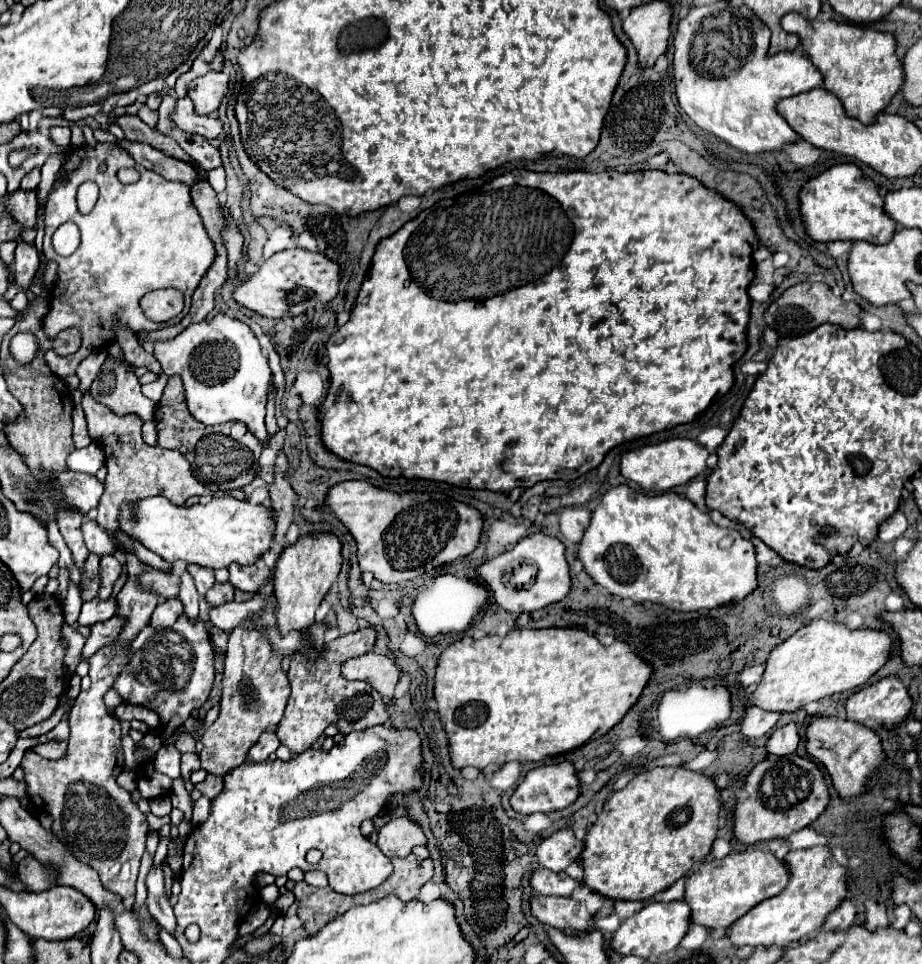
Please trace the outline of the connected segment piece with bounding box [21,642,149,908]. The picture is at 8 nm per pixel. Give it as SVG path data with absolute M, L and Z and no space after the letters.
M115 642L111 644L111 646L105 646L105 648L101 648L99 652L95 652L95 656L91 656L89 658L89 664L91 664L91 668L89 668L89 676L91 676L91 690L89 692L81 692L79 696L77 696L77 700L75 700L75 704L71 706L71 710L69 710L69 748L67 748L67 754L63 756L63 758L59 758L59 760L47 760L47 758L43 758L43 756L39 756L39 754L35 754L31 748L25 752L25 756L23 756L23 762L21 762L21 766L23 766L23 770L25 770L25 782L27 782L27 792L29 792L29 800L39 808L39 810L43 810L43 812L47 812L51 818L53 818L53 834L59 838L59 842L79 860L79 862L85 862L85 864L89 864L97 874L99 874L99 880L101 880L101 884L103 884L103 888L105 890L109 890L109 892L113 892L113 894L117 894L119 898L121 898L121 902L123 902L123 906L125 908L131 908L133 906L133 902L135 902L135 882L137 882L137 872L139 872L139 862L141 862L141 856L143 856L143 852L145 852L145 840L147 840L147 834L149 834L149 826L147 826L147 818L145 818L145 814L141 814L139 812L139 808L137 808L137 804L131 800L131 794L127 792L127 790L123 790L121 786L117 786L117 782L115 782L115 778L121 774L121 770L123 770L123 748L121 748L121 724L119 724L119 720L115 720L115 718L111 718L109 714L107 714L107 708L105 708L105 704L103 704L103 694L113 686L113 678L115 678L115 674L119 674L121 672L121 666L129 660L129 656L127 656L127 652L125 652L125 648L119 648L119 650L115 650L113 648L115 646Z

